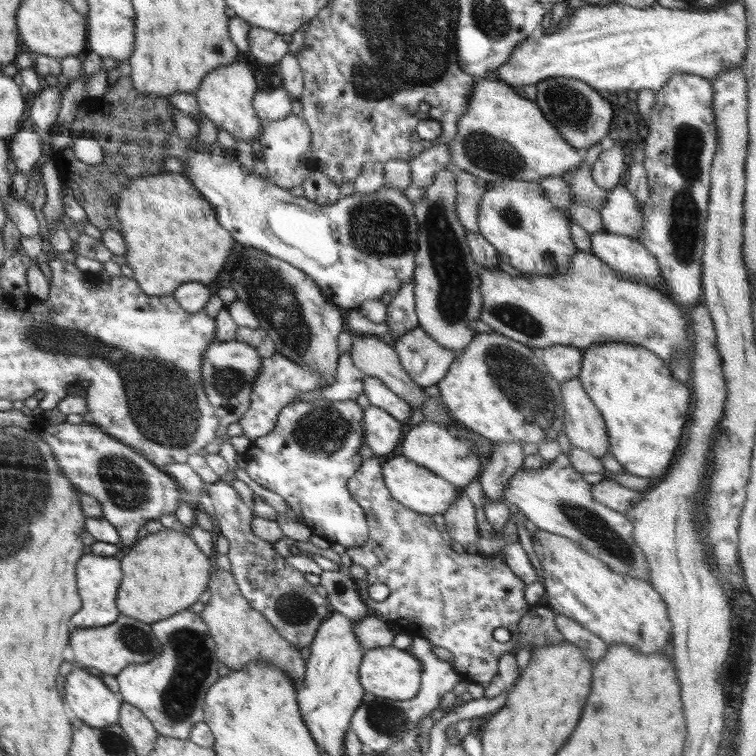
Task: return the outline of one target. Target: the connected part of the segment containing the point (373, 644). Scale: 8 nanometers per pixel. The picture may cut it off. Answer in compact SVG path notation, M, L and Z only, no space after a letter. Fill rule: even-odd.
M370 612L364 620L353 622L354 633L364 652L380 646L392 646L397 629Z

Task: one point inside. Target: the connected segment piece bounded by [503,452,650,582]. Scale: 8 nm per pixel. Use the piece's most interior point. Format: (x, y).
(556, 498)

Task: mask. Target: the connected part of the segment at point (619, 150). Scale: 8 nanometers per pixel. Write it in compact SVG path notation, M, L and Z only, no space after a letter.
M616 142L612 147L600 153L592 166L592 178L596 186L602 190L613 189L623 183L625 179L624 162L627 158L627 149Z

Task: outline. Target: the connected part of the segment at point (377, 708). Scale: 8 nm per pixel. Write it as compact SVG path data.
M413 635L411 647L413 655L418 658L422 668L421 685L416 696L407 701L399 701L380 698L365 692L360 706L352 715L349 729L358 736L362 745L365 744L374 752L382 752L394 742L404 738L407 732L414 725L418 725L422 717L430 715L438 707L440 699L462 680L451 663L438 658L432 649L434 645L430 641Z

